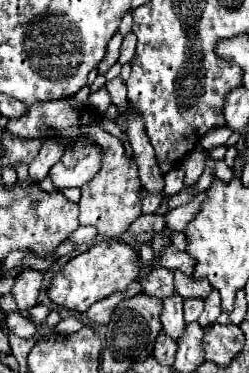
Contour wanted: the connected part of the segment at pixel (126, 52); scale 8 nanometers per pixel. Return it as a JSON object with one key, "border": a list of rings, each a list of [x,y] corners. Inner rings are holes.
{"border":[[[127,33],[125,39],[123,39],[123,45],[121,45],[119,61],[121,63],[129,63],[133,59],[133,49],[135,49],[135,35],[133,33]]]}

